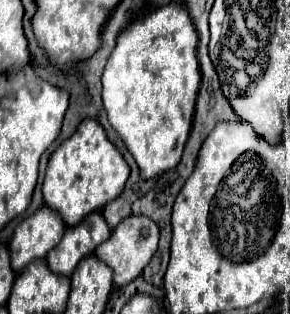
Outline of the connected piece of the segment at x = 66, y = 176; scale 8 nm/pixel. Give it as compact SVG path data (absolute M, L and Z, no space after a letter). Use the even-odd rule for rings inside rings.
M83 120L75 134L67 138L49 158L43 198L67 226L77 226L91 210L101 210L107 202L115 200L129 178L129 166L121 152L109 142L103 126L97 120Z

